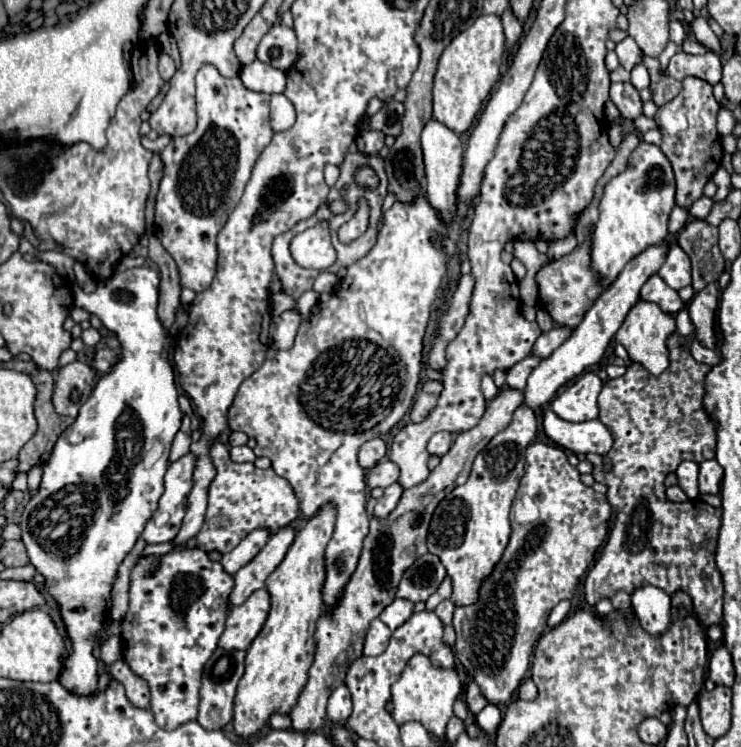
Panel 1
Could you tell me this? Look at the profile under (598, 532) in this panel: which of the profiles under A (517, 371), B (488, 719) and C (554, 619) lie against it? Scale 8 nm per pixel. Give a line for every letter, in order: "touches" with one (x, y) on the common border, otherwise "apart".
A: apart
B: touches (495, 703)
C: touches (553, 608)

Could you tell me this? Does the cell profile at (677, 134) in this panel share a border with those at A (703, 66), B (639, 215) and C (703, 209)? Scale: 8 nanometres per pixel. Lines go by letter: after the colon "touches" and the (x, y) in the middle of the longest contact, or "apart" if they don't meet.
A: touches (699, 78)
B: touches (673, 173)
C: touches (695, 200)

